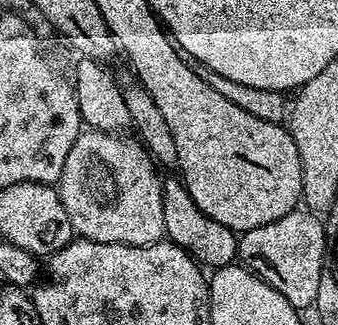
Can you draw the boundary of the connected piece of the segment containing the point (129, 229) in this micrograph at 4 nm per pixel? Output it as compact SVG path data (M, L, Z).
M92 128L82 129L75 144L71 144L71 152L67 152L67 160L63 164L59 183L59 193L63 200L63 208L67 208L67 216L73 225L74 235L92 242L146 246L165 238L163 192L161 191L163 178L162 175L157 175L158 167L140 141L125 137L129 136Z

